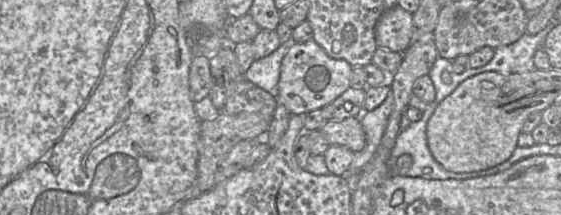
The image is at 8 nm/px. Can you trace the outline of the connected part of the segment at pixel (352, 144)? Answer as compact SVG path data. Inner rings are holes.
M357 117L341 121L327 121L320 128L330 146L344 146L354 153L360 152L366 146L366 135Z

